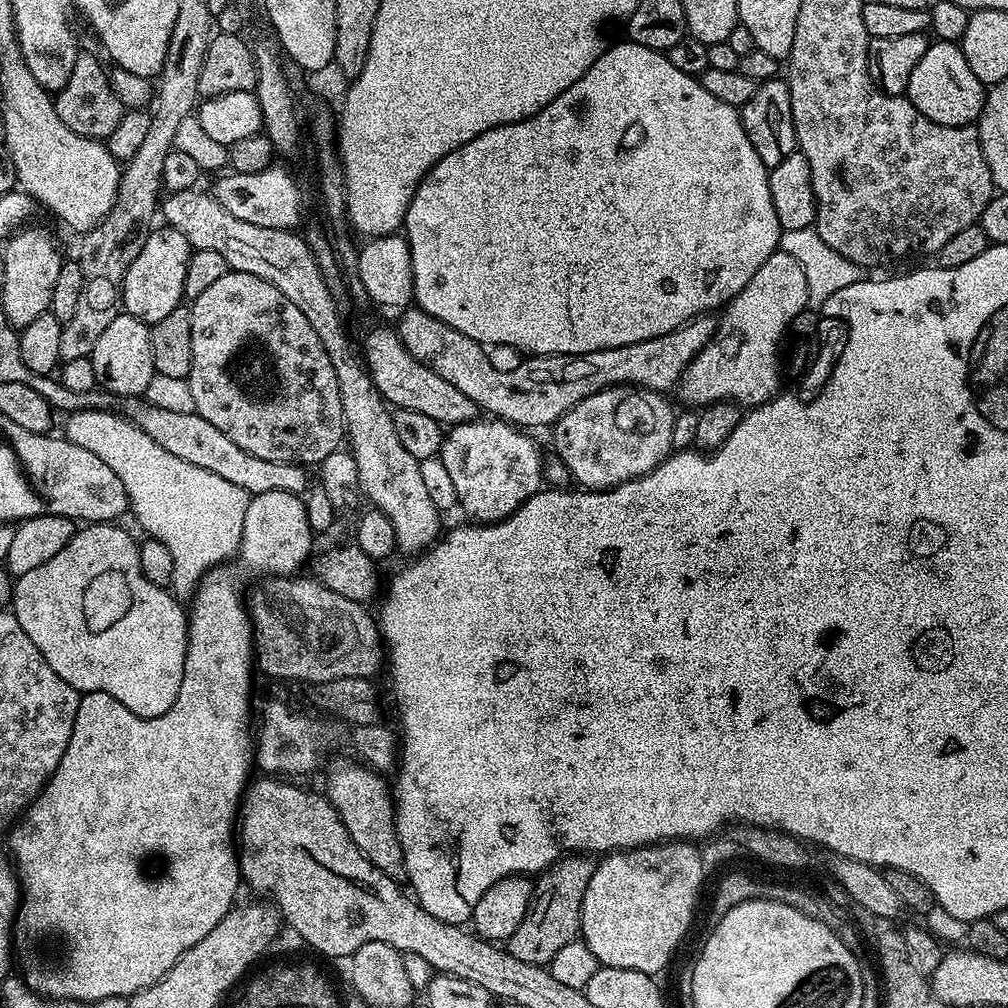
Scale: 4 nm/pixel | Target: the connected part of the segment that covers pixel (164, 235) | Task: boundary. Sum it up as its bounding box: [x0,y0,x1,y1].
[123,226,193,326]

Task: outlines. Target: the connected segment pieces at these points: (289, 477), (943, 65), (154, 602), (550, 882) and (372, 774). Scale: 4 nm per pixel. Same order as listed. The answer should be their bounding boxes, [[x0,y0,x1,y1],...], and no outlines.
[[118,396,309,496],[908,40,986,126],[10,522,188,718],[506,854,593,965],[326,763,405,882]]

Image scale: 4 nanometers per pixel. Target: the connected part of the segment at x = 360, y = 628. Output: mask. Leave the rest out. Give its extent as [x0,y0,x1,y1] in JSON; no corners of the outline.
[246,574,386,686]

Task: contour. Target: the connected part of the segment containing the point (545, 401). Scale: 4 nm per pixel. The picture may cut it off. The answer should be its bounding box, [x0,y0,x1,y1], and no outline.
[398,306,718,430]

